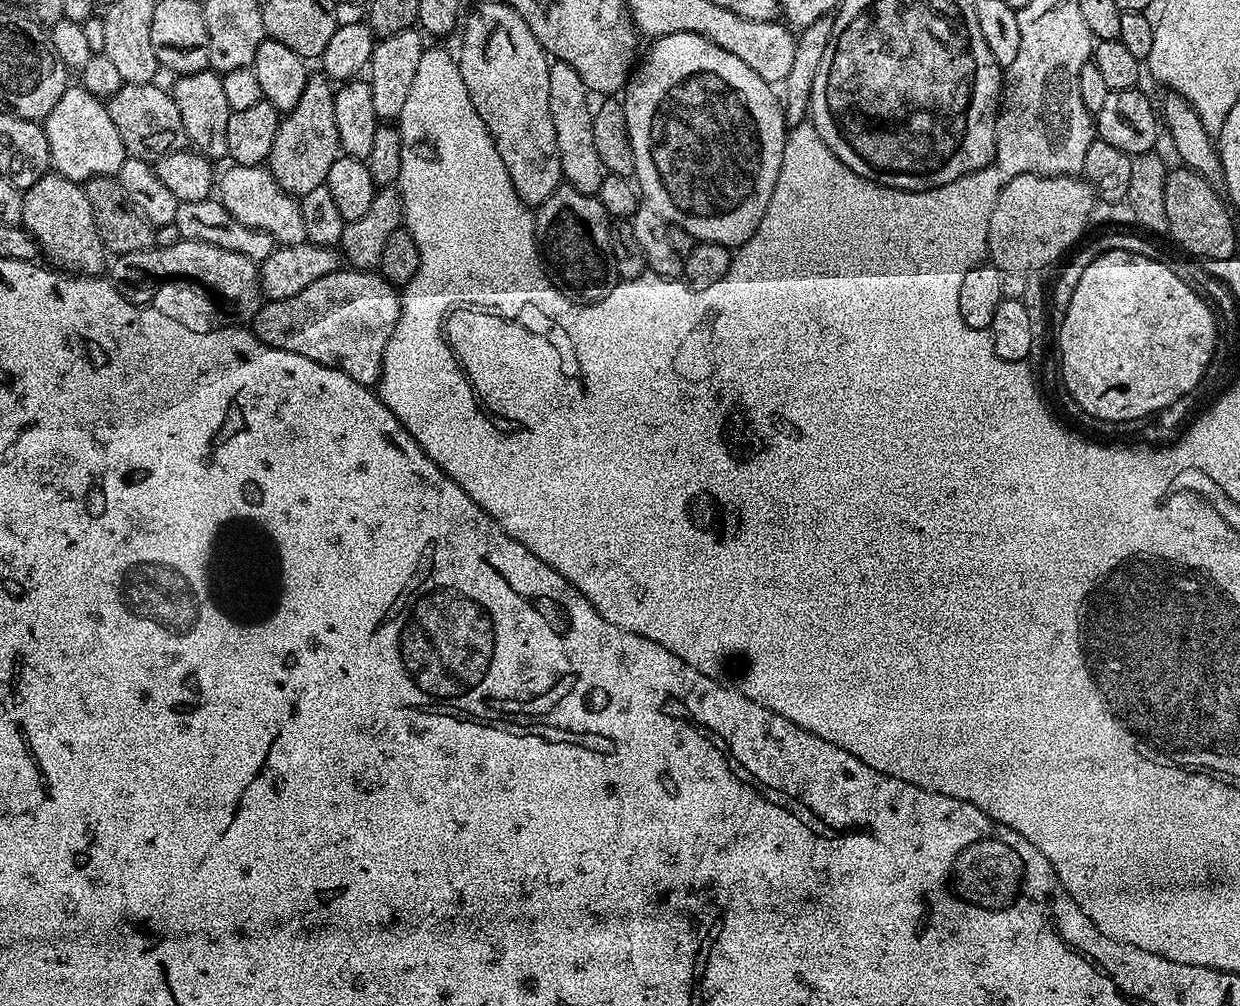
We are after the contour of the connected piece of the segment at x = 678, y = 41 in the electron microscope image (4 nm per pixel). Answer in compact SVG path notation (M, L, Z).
M683 32L670 34L651 41L652 49L643 53L642 59L635 65L634 71L628 77L627 85L622 93L622 103L626 114L626 126L630 134L630 142L634 150L635 183L638 185L639 195L643 203L649 204L662 218L674 226L682 226L697 242L705 244L720 244L723 248L735 250L745 244L758 230L758 222L762 222L762 214L766 214L766 206L770 206L770 194L774 194L774 182L778 182L778 170L782 166L782 150L786 125L784 122L784 109L781 101L774 93L773 85L767 84L746 62L738 62L734 54L722 50L722 46L714 46L706 38L698 34Z

